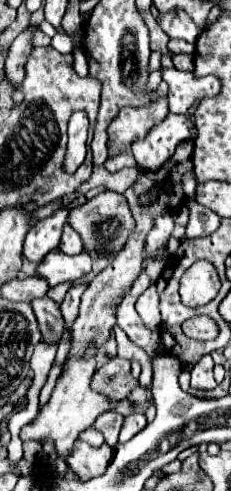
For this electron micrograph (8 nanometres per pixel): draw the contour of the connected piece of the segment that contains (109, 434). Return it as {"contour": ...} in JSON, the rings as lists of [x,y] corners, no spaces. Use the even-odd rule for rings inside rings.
{"contour":[[[99,415],[99,419],[91,425],[95,427],[97,431],[103,433],[105,441],[109,447],[115,447],[117,445],[117,437],[119,437],[119,429],[123,425],[123,417],[115,417],[115,419],[107,419],[107,415]]]}

